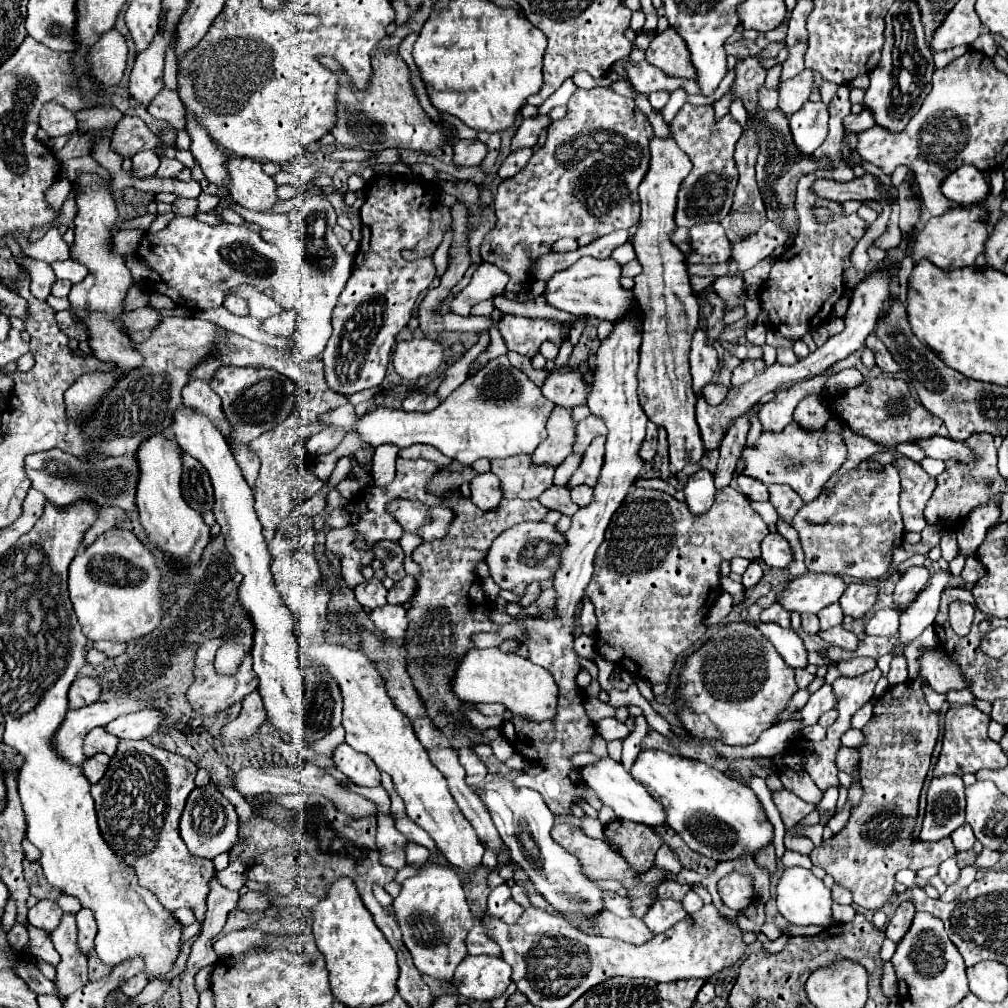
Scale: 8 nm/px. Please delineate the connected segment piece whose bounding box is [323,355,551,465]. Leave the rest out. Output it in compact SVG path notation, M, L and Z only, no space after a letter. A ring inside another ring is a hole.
M503 355L503 359L491 359L475 375L467 377L465 383L461 383L437 409L429 413L405 413L401 409L377 407L375 411L357 419L353 405L347 403L335 411L329 411L323 421L345 427L345 431L355 427L361 439L373 447L381 443L393 443L399 449L405 449L413 443L427 443L437 447L449 459L471 465L481 457L497 459L525 453L531 455L547 437L545 425L549 415L551 401L545 399L541 389Z

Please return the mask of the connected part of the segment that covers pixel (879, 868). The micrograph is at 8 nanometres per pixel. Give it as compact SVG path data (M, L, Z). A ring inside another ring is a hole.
M921 679L905 681L889 691L885 691L883 697L877 699L873 707L873 717L869 723L863 727L863 733L867 737L865 745L861 747L861 783L865 789L865 795L851 811L847 827L833 835L829 841L825 841L821 847L815 847L809 855L809 859L825 869L827 875L835 879L837 885L849 889L853 893L853 899L857 905L867 907L867 909L879 909L893 897L893 875L899 869L911 869L919 871L923 867L939 865L945 859L955 855L953 841L937 841L937 843L923 843L923 841L913 841L911 831L915 825L917 817L917 805L919 805L919 793L925 781L925 775L929 771L929 761L933 747L937 743L939 735L939 719L937 713L933 713L925 701L925 695L921 689Z

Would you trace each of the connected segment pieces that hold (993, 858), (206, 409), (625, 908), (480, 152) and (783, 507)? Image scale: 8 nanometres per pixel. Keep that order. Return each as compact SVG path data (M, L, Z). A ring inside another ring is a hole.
M983 849L983 851L979 853L975 865L977 865L979 869L991 869L991 867L995 867L995 865L999 863L999 859L1001 859L1001 853L991 851L991 849Z
M203 379L189 381L187 387L183 389L183 403L191 409L205 413L223 435L229 433L231 427L225 421L225 415L221 409L221 397L211 389L209 381L203 381Z
M609 893L609 897L605 897L605 909L613 911L619 917L631 917L633 911L629 909L629 897L621 897L617 893Z
M457 139L453 143L453 151L455 151L455 163L461 167L475 167L479 165L485 155L489 153L487 145L479 139L469 141L469 139Z
M769 485L769 495L769 501L777 507L779 517L785 521L791 521L805 504L793 489L789 489L789 485Z

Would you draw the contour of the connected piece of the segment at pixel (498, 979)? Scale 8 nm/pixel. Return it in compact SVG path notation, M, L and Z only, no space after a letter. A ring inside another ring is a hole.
M467 955L455 969L459 995L491 1001L503 995L511 983L511 967L491 955Z

